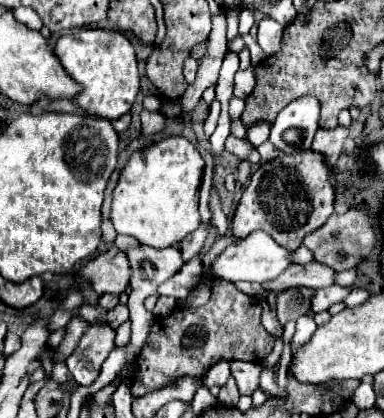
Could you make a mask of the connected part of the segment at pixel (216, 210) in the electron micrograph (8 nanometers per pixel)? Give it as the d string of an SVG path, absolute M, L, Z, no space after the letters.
M214 185L211 188L209 210L211 213L211 221L216 226L219 234L225 234L228 230L228 219L222 211L219 193Z

